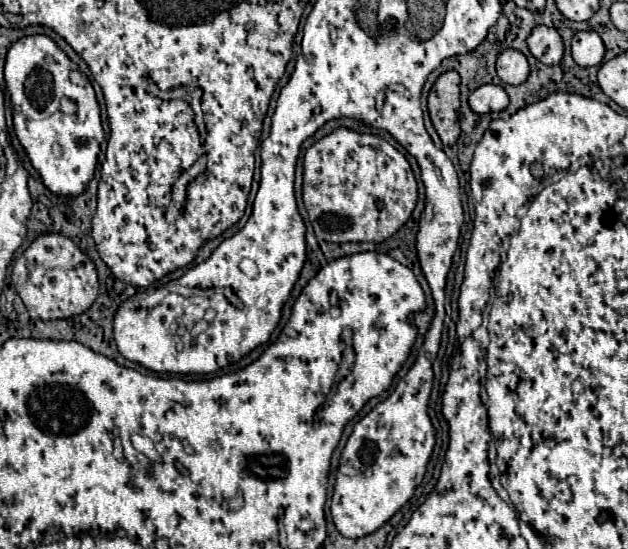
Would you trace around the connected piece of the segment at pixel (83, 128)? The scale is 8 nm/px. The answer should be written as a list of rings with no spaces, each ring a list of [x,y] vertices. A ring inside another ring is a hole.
[[[27,36],[27,38],[17,40],[9,48],[7,60],[5,60],[5,82],[7,82],[11,102],[17,108],[13,112],[15,134],[19,138],[19,144],[25,148],[33,168],[39,172],[45,188],[57,196],[79,196],[85,192],[87,184],[91,182],[95,174],[99,146],[105,140],[105,132],[103,132],[101,116],[99,116],[99,104],[93,92],[93,86],[89,82],[85,86],[73,84],[69,78],[73,70],[79,70],[77,64],[73,64],[67,58],[67,54],[61,48],[57,48],[57,44],[49,36]],[[61,98],[69,98],[77,102],[77,114],[73,116],[63,114],[59,110]]]

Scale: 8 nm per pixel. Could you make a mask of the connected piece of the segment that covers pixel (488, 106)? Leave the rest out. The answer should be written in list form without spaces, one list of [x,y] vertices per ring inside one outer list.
[[[485,84],[471,92],[469,106],[475,114],[489,114],[489,112],[501,112],[509,106],[509,96],[501,86]]]

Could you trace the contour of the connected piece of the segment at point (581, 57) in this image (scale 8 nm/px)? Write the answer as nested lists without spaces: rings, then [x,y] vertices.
[[[593,30],[577,32],[571,42],[571,50],[573,50],[573,60],[583,68],[599,66],[605,56],[605,44],[601,36]]]

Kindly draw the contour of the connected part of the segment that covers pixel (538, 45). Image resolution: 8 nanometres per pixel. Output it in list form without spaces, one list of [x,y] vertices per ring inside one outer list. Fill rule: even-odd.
[[[537,26],[531,32],[527,44],[529,44],[531,54],[539,62],[543,62],[547,66],[559,66],[561,64],[565,50],[563,50],[563,40],[561,40],[561,36],[559,36],[559,32],[555,28]]]

